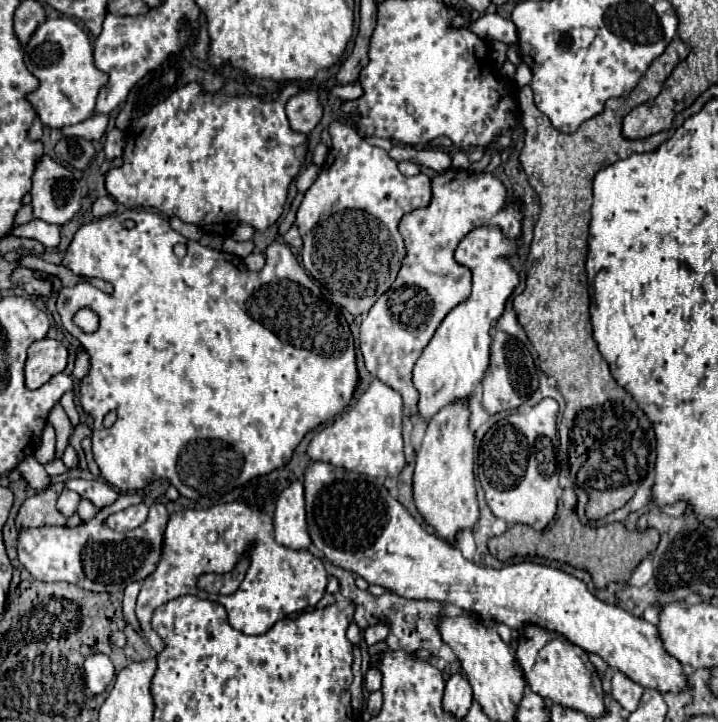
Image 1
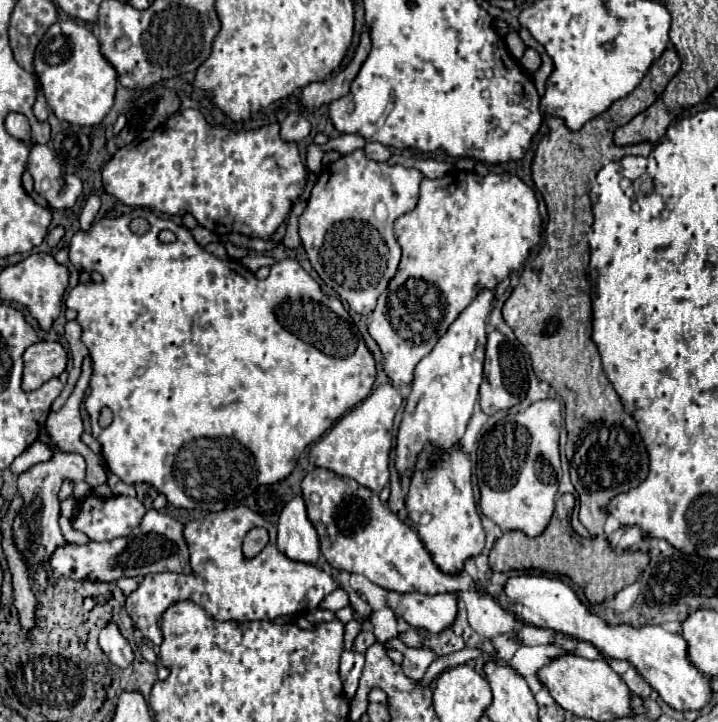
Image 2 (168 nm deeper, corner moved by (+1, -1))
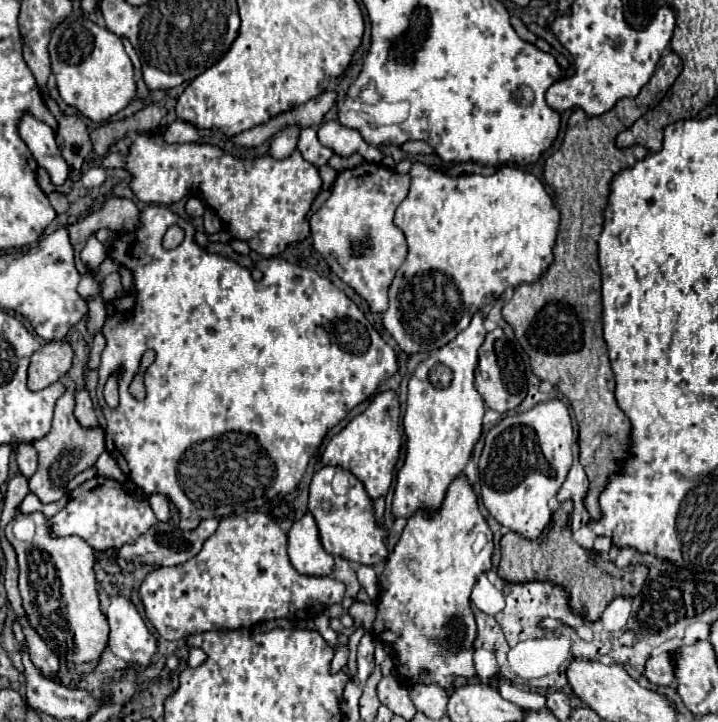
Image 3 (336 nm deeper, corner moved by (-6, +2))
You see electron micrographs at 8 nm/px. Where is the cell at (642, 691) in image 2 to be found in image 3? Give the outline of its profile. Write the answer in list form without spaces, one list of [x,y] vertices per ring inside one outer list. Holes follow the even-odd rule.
[[[659,654],[647,660],[645,664],[645,672],[649,682],[657,684],[657,686],[671,686],[673,684],[673,666],[671,666],[671,654]]]

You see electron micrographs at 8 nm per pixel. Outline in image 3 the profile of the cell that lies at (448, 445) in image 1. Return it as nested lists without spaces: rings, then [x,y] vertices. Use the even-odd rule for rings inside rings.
[[[459,474],[443,504],[431,514],[427,508],[419,508],[393,548],[381,576],[381,602],[377,602],[377,620],[373,624],[373,636],[389,644],[397,652],[397,676],[401,682],[437,682],[441,688],[449,688],[457,678],[473,678],[473,640],[475,640],[475,618],[469,608],[469,594],[477,582],[477,576],[491,568],[493,554],[493,532],[479,512],[477,496],[469,478]]]

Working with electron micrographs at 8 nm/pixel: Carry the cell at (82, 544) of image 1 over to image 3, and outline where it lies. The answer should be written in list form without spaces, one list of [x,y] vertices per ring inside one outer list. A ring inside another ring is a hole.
[[[215,518],[203,520],[195,530],[187,530],[183,532],[177,526],[171,526],[169,522],[157,522],[155,526],[149,528],[149,532],[145,532],[143,536],[139,536],[139,540],[135,540],[133,544],[123,544],[121,548],[117,548],[119,558],[131,562],[131,564],[153,564],[153,566],[177,566],[183,564],[187,560],[191,560],[203,546],[203,542],[217,530],[219,522]]]

